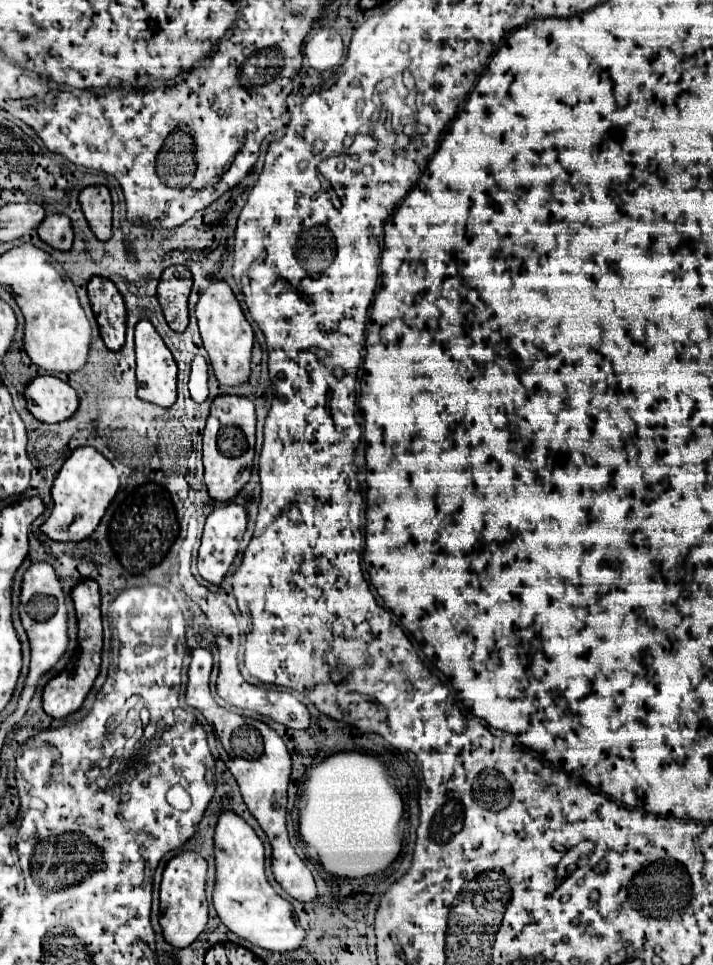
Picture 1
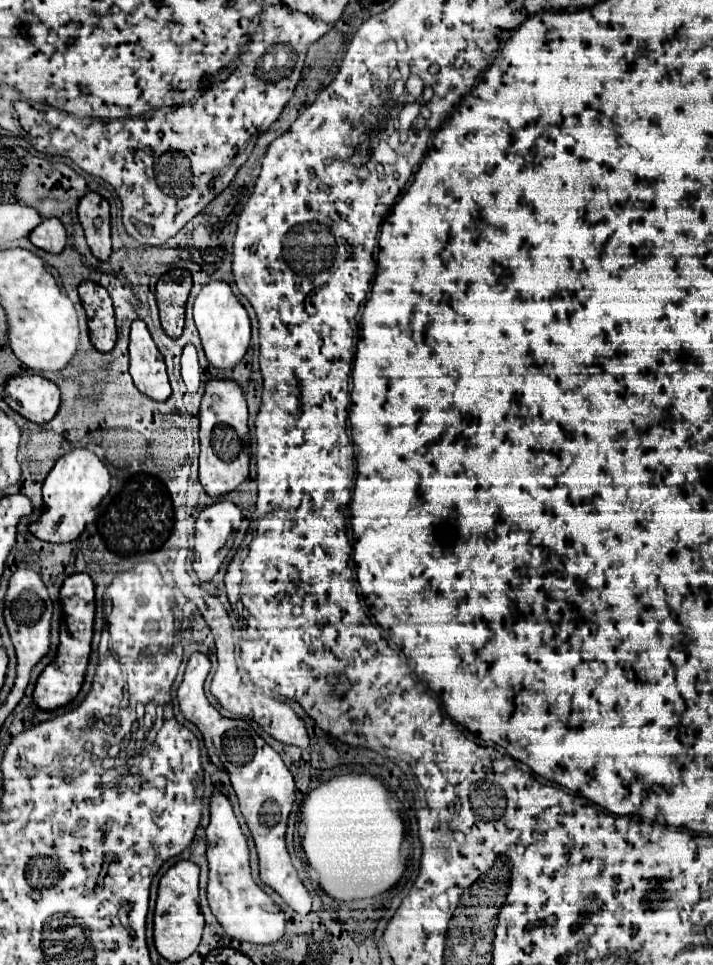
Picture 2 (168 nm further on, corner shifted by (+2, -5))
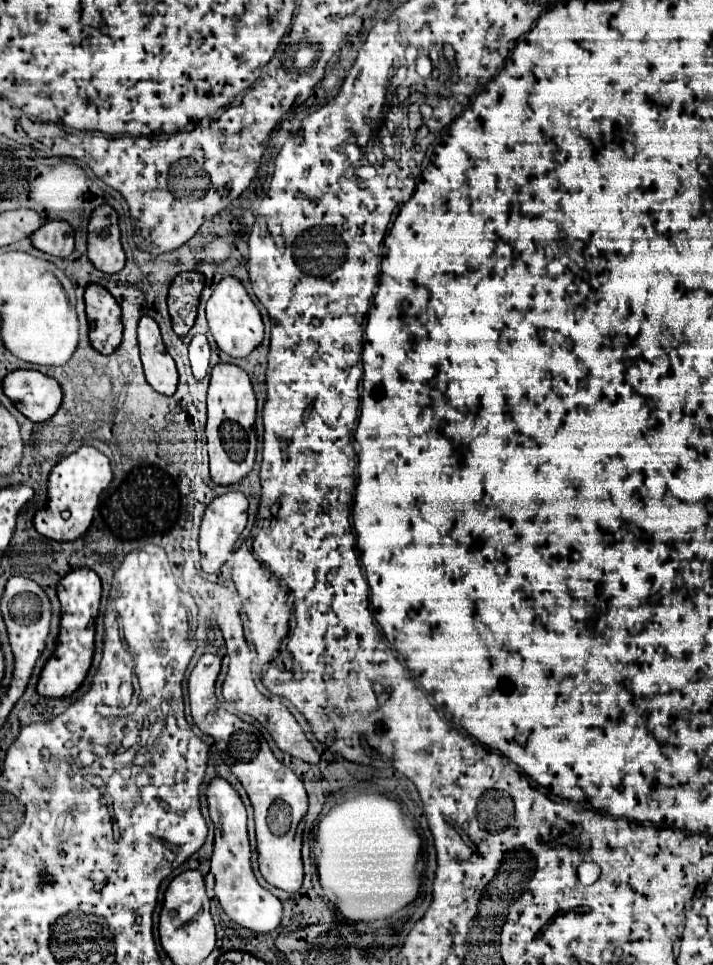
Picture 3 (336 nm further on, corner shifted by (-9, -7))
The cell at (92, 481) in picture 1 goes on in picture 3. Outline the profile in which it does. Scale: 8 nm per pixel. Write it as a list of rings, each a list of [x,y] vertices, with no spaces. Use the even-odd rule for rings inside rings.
[[[81,445],[75,453],[69,457],[61,459],[49,473],[47,479],[47,505],[43,509],[37,509],[33,523],[35,529],[49,539],[61,539],[61,541],[73,541],[81,537],[91,521],[93,521],[93,511],[99,503],[99,495],[109,487],[113,479],[109,459],[97,451],[95,447]],[[63,511],[69,511],[69,517],[63,519]]]

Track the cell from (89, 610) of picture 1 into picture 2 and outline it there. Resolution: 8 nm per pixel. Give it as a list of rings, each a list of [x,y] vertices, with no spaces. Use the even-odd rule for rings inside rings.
[[[76,573],[62,583],[60,589],[60,603],[62,603],[62,627],[60,627],[60,647],[56,659],[42,671],[36,681],[34,689],[34,703],[42,711],[54,711],[58,707],[68,705],[78,691],[82,689],[88,657],[90,657],[90,643],[94,631],[94,583],[88,573]]]

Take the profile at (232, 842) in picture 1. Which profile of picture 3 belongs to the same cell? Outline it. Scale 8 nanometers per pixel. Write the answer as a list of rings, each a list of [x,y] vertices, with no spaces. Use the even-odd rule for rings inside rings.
[[[215,777],[207,791],[209,817],[215,825],[215,847],[211,855],[211,873],[215,875],[215,895],[223,907],[223,911],[245,929],[255,933],[269,933],[279,927],[281,921],[281,901],[263,889],[251,869],[251,851],[247,839],[247,813],[239,793],[231,787],[229,781]]]

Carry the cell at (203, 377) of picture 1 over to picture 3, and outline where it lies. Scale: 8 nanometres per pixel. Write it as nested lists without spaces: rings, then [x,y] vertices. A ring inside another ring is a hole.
[[[195,335],[189,343],[189,361],[193,375],[197,379],[203,379],[209,369],[209,343],[205,335]]]

